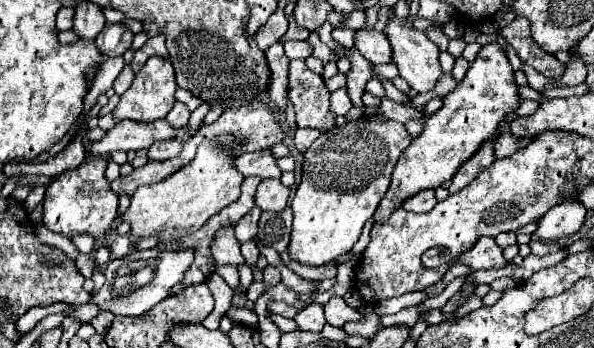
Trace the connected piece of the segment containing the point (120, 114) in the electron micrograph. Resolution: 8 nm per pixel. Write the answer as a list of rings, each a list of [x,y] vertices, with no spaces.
[[[150,57],[146,61],[146,65],[140,69],[140,73],[134,77],[130,89],[124,95],[120,95],[120,103],[112,111],[114,121],[118,123],[124,119],[132,119],[132,121],[140,121],[140,123],[152,123],[152,121],[164,119],[176,101],[174,99],[176,89],[178,89],[178,85],[174,79],[172,63],[162,57]]]

